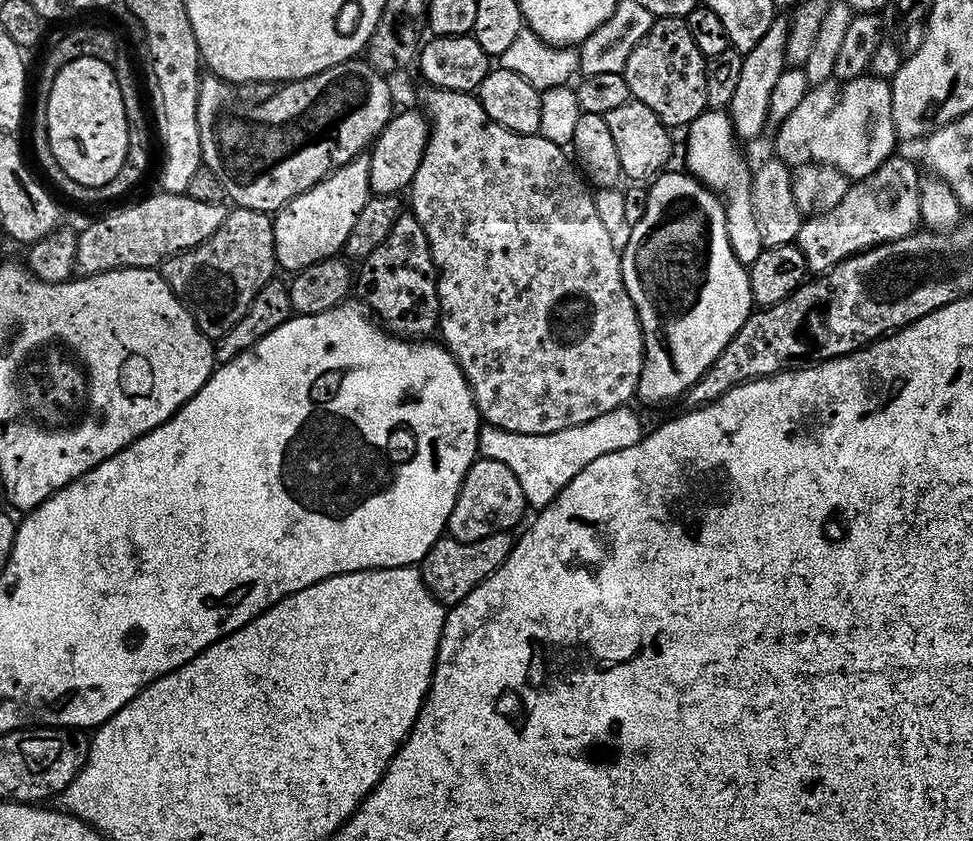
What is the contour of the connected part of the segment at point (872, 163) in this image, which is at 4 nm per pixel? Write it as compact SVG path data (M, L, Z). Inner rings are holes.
M861 78L845 83L841 86L836 82L829 82L827 84L821 84L815 90L809 91L808 97L802 102L802 106L798 110L794 110L794 114L790 114L790 118L786 118L786 122L779 125L778 131L780 132L776 136L776 152L780 155L780 160L784 164L789 164L792 170L799 169L801 166L823 166L825 168L835 168L836 171L841 172L842 175L847 176L849 181L859 182L866 179L867 176L873 176L876 172L879 172L889 160L893 159L894 153L892 152L898 145L898 137L894 122L892 121L892 84L887 80L879 78Z

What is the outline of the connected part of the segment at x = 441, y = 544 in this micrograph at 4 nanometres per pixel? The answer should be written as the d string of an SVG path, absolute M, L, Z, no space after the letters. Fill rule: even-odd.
M501 531L473 544L442 538L430 550L430 554L423 562L424 585L432 591L433 598L441 604L445 606L461 604L470 593L478 590L478 586L492 579L493 574L499 572L500 567L510 558L514 547L514 540L510 537L512 536L507 531Z

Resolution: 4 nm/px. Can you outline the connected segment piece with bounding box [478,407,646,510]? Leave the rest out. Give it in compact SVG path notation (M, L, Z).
M631 407L610 410L610 414L602 414L602 418L594 418L594 422L586 422L586 426L574 426L570 430L562 430L558 434L546 434L545 436L523 436L513 432L502 432L499 430L484 430L478 436L478 452L485 460L493 460L509 467L518 485L522 486L525 492L527 503L536 510L543 510L549 504L556 503L557 498L570 486L568 476L578 478L578 474L587 472L588 468L598 458L606 458L610 454L618 454L622 450L630 450L643 442L646 435L646 428L640 425L640 420L632 416Z

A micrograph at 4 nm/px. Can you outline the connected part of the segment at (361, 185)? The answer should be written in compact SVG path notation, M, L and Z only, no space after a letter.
M357 158L337 167L320 179L314 187L300 192L275 213L276 263L291 274L321 264L341 255L349 247L358 218L362 215L374 193L370 186L371 159Z

